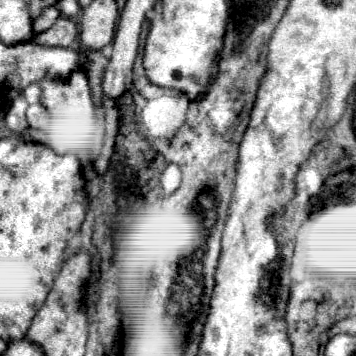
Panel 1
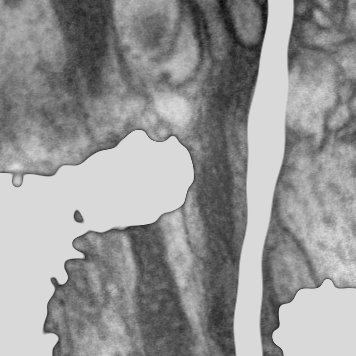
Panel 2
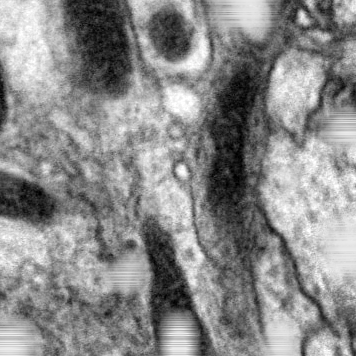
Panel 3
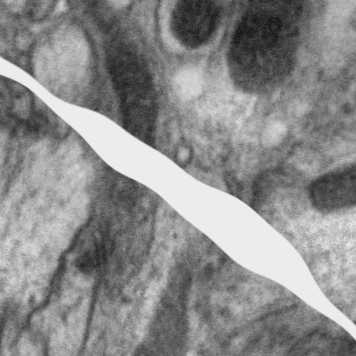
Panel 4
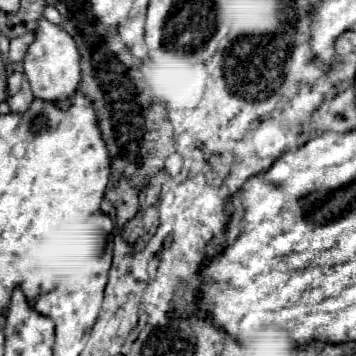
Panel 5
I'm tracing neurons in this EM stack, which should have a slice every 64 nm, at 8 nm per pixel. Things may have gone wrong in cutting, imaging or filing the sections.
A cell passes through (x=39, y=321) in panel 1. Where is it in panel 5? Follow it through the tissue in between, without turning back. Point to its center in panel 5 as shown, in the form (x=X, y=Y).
(x=76, y=302)

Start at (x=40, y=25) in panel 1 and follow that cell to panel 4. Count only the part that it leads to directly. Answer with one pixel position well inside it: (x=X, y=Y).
(x=60, y=8)

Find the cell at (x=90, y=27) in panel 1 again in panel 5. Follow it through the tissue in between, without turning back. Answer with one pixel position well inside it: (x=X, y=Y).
(x=111, y=0)

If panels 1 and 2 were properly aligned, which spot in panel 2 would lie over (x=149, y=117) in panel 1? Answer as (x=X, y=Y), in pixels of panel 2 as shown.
(x=192, y=117)

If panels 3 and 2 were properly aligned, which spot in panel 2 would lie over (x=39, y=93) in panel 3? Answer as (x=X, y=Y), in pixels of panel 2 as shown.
(x=17, y=93)

